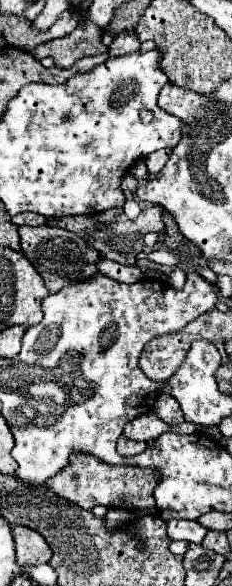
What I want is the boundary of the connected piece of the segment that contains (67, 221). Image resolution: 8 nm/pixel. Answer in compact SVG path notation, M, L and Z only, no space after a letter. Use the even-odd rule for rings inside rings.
M153 206L143 210L137 218L127 220L125 213L115 218L108 226L91 226L91 216L67 216L67 218L47 218L49 226L59 226L59 228L67 228L71 232L79 232L83 236L87 236L87 244L97 250L103 258L109 258L113 262L119 262L123 266L137 266L137 254L143 248L143 236L147 232L163 232L163 218L161 218L163 208L161 206Z

